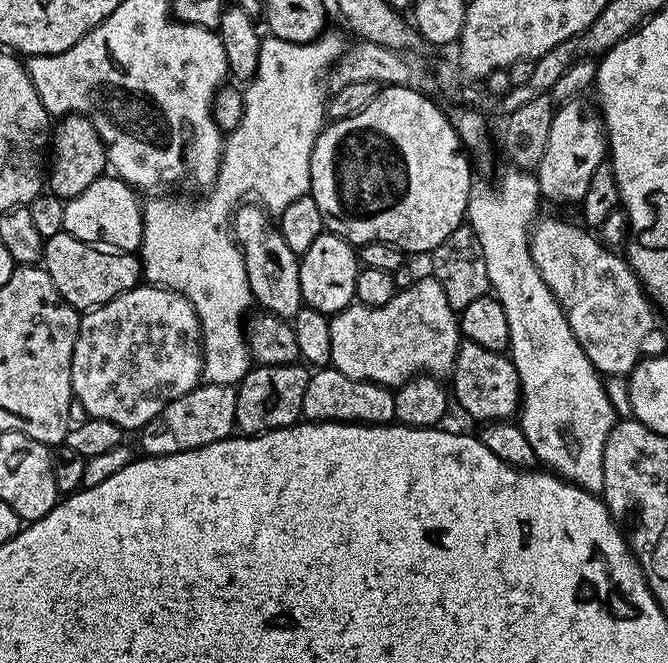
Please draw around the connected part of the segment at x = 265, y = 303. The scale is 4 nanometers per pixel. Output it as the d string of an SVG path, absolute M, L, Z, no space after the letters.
M244 202L233 215L232 234L244 255L246 278L250 282L253 301L260 304L263 311L291 321L305 307L302 286L298 286L300 257L290 250L290 246L286 246L286 238L282 238L277 221L259 203Z

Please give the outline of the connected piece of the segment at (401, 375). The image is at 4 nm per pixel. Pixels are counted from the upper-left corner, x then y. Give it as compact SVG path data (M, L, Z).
M418 278L409 288L401 288L390 302L381 308L352 303L330 319L331 367L337 368L355 380L368 380L372 384L383 384L393 390L406 383L412 376L430 375L444 378L449 375L456 361L461 342L458 313L446 302L446 290L435 278Z

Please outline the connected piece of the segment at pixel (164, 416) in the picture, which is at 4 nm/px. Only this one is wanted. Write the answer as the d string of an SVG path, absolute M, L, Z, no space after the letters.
M201 383L182 398L172 400L146 426L139 429L140 448L145 457L169 456L226 440L236 428L236 388L231 384Z

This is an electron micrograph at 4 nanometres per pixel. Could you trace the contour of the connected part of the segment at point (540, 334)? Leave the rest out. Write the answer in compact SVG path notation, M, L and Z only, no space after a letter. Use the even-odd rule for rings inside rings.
M508 170L508 173L497 182L496 188L477 187L473 191L472 198L468 201L466 224L467 227L474 230L474 234L478 234L478 243L482 245L482 254L486 254L486 274L490 274L491 291L496 299L499 300L502 310L506 310L506 322L510 322L508 348L520 379L520 399L522 401L518 413L520 429L526 434L526 439L530 442L530 446L534 446L536 459L545 469L551 470L561 480L569 480L570 483L577 484L579 488L584 488L587 492L600 494L604 490L604 451L606 450L606 440L610 438L612 428L618 423L618 415L616 416L616 408L612 405L612 400L608 397L607 390L604 389L603 382L605 383L605 381L602 379L601 373L596 371L596 368L590 362L590 358L586 358L582 346L578 346L578 338L574 338L574 330L570 330L570 322L565 318L562 306L554 298L550 286L546 286L546 282L542 282L542 274L538 274L538 266L534 266L534 258L532 257L528 238L533 224L538 219L536 211L539 210L540 204L542 205L542 197L535 175L528 170Z

